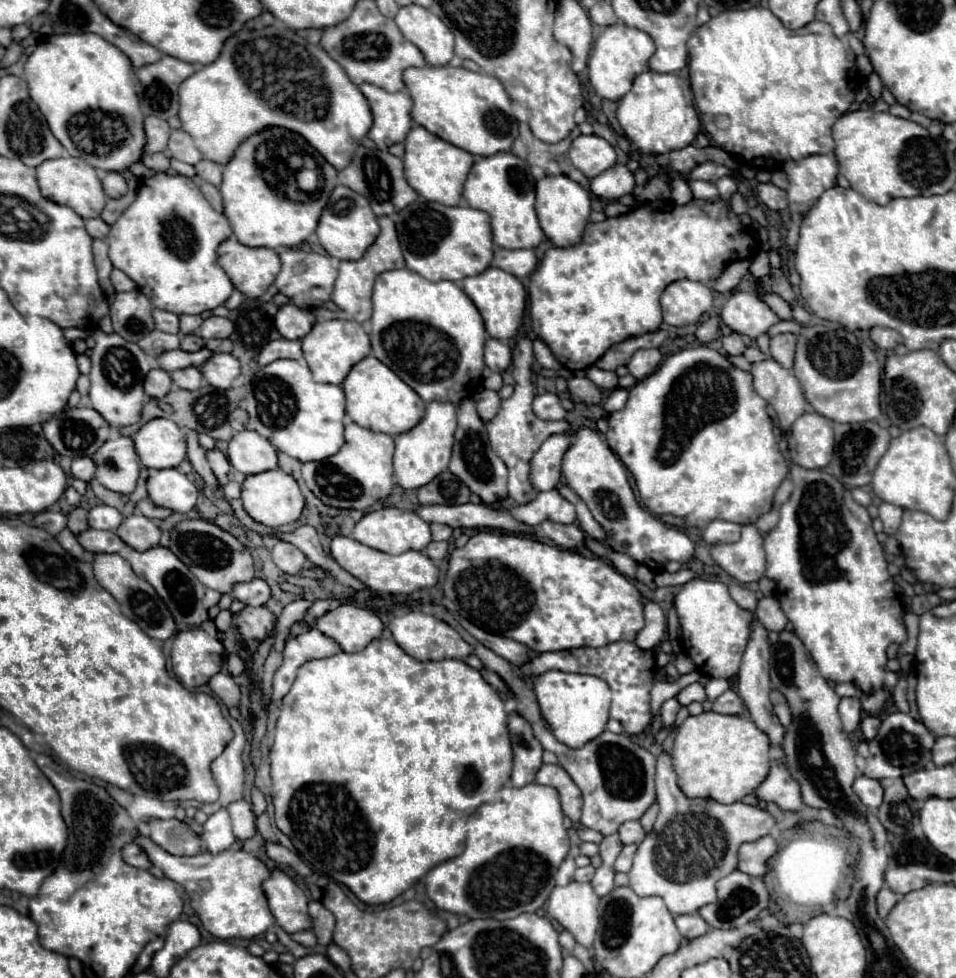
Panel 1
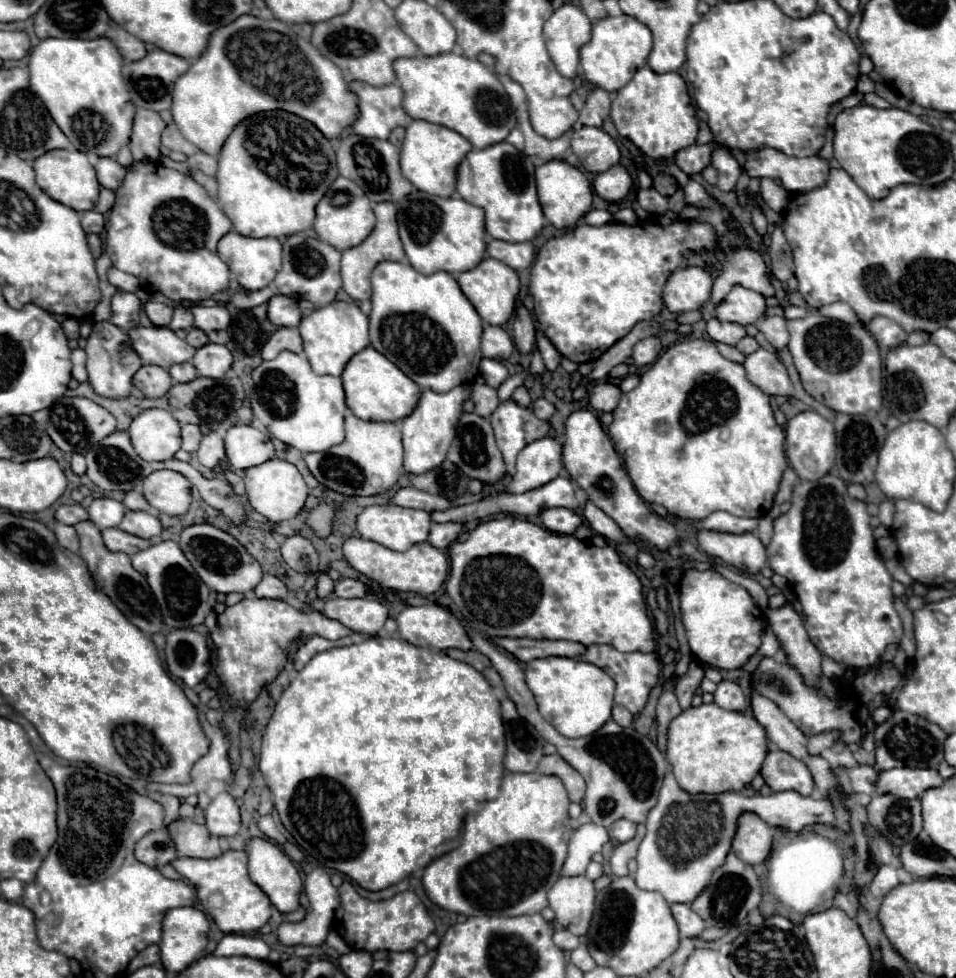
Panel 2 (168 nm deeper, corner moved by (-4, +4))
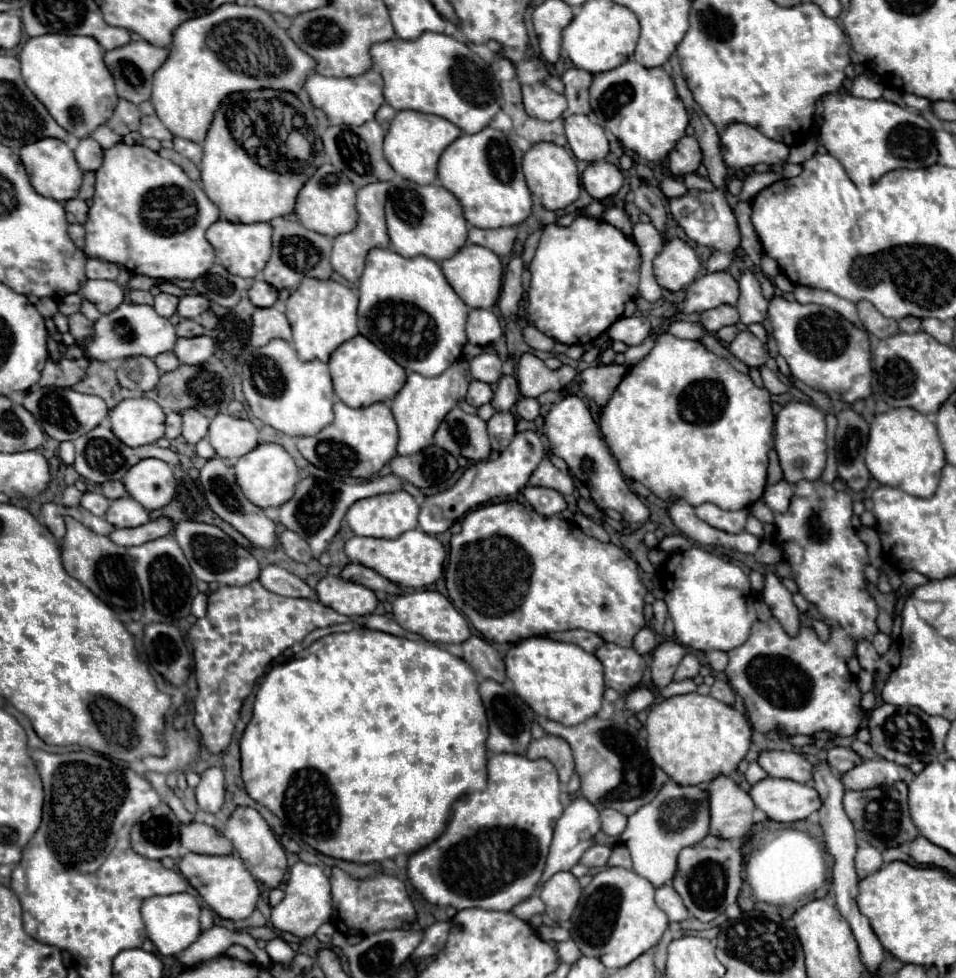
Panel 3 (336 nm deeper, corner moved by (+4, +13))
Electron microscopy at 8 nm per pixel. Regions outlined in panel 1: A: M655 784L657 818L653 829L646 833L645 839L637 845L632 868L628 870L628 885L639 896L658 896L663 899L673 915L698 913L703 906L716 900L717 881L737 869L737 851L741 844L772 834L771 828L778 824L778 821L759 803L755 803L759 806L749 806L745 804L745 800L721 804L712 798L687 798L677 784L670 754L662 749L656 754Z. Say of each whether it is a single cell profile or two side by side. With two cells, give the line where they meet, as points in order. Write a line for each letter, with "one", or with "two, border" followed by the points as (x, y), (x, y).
A: one

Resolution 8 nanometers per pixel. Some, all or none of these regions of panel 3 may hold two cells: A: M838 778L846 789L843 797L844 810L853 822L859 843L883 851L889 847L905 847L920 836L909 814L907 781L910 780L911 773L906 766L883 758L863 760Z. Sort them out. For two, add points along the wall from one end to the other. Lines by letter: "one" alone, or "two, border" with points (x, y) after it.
A: two, border (906, 781), (904, 779), (896, 780), (890, 785), (874, 786), (862, 790), (846, 790)

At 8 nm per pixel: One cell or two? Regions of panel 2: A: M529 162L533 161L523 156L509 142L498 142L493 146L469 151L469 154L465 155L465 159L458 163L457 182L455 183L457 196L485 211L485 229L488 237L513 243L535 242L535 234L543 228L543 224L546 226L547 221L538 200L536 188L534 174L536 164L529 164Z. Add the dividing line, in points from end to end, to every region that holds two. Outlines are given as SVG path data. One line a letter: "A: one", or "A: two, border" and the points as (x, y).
A: one

